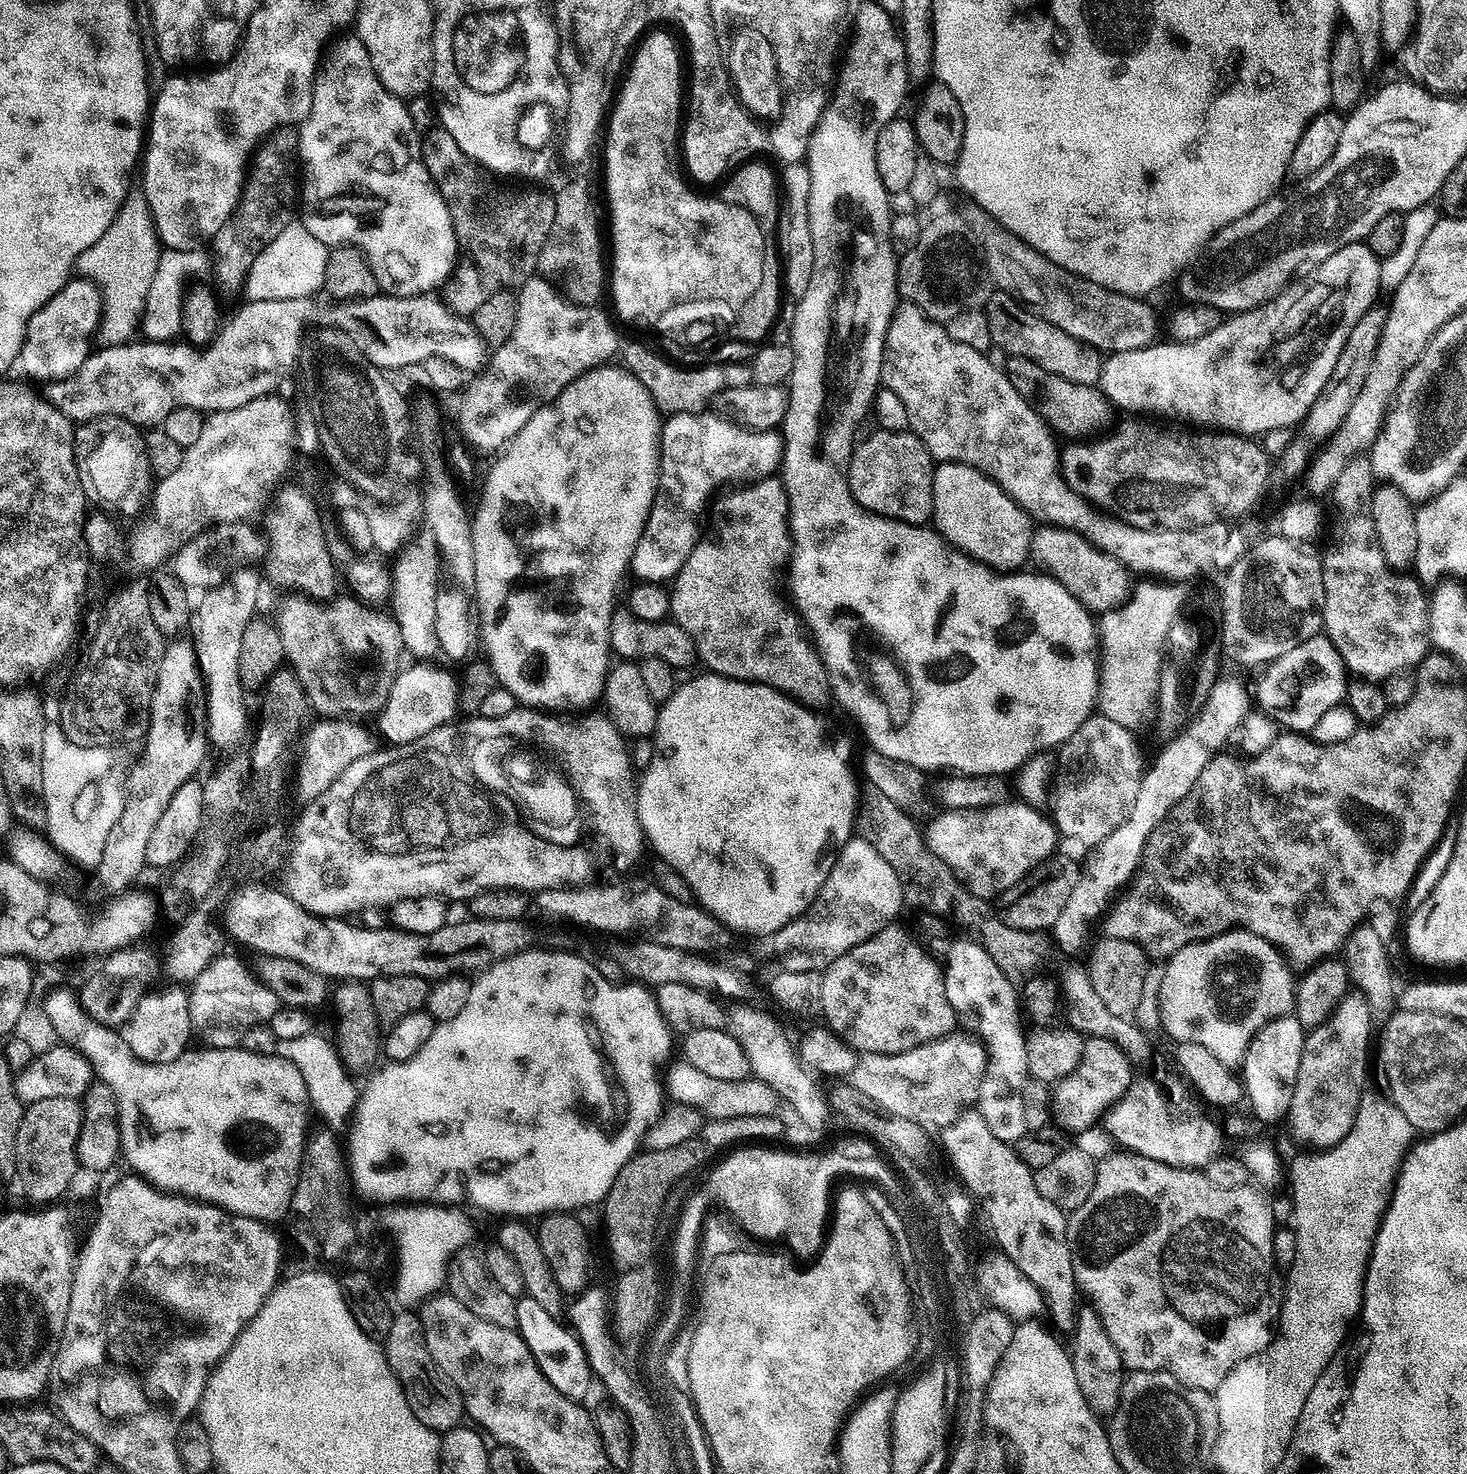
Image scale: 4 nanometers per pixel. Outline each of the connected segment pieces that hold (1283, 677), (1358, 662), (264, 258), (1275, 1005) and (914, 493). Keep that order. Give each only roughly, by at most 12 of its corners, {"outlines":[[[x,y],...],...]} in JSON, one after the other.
{"outlines":[[[1321,634],[1277,656],[1255,703],[1312,726],[1346,696],[1346,666]],[[1371,459],[1330,488],[1323,629],[1387,681],[1430,650],[1427,595],[1386,562]],[[288,224],[244,279],[251,300],[319,293],[329,245]],[[1244,928],[1163,965],[1159,1016],[1180,1044],[1243,1065],[1289,1015],[1283,952]],[[911,430],[855,445],[848,488],[865,512],[921,524],[934,457]]]}

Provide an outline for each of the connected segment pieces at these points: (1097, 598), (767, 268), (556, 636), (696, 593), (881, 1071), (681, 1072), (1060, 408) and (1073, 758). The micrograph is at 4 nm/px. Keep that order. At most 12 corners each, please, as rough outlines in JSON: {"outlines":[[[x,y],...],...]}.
{"outlines":[[[1037,527],[1030,556],[1093,614],[1133,573],[1070,528]],[[749,160],[723,181],[766,238],[763,283],[739,318],[743,336],[771,333],[782,307],[776,241],[782,188],[770,165]],[[591,368],[495,457],[471,517],[499,687],[604,695],[662,413]],[[773,474],[725,498],[671,581],[707,671],[805,708],[826,666],[776,593],[790,540]],[[944,1036],[857,1059],[851,1087],[889,1116],[947,1129],[988,1054]],[[677,1062],[666,1092],[708,1120],[773,1115],[761,1080],[726,1082]],[[1021,356],[1004,371],[1058,434],[1076,438],[1110,405],[1096,386]],[[1096,712],[1061,745],[1052,820],[1083,859],[1131,812],[1146,769]]]}

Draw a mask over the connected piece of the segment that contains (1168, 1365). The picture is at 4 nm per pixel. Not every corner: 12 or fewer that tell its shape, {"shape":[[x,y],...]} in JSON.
{"shape":[[1116,1150],[1068,1252],[1125,1369],[1215,1393],[1272,1343],[1253,1186]]}

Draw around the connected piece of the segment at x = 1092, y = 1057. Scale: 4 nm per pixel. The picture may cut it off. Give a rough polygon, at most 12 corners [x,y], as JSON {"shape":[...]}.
{"shape":[[1085,1039],[1076,1069],[1055,1081],[1055,1123],[1097,1123],[1133,1084],[1115,1040]]}

